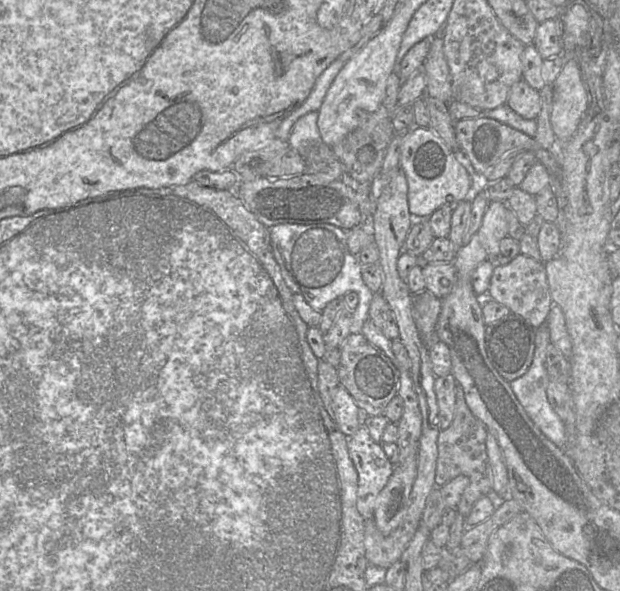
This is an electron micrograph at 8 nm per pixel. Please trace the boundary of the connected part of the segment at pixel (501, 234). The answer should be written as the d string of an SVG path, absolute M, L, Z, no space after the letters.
M491 201L478 230L479 241L489 255L497 255L500 241L507 236L507 206L503 202Z

